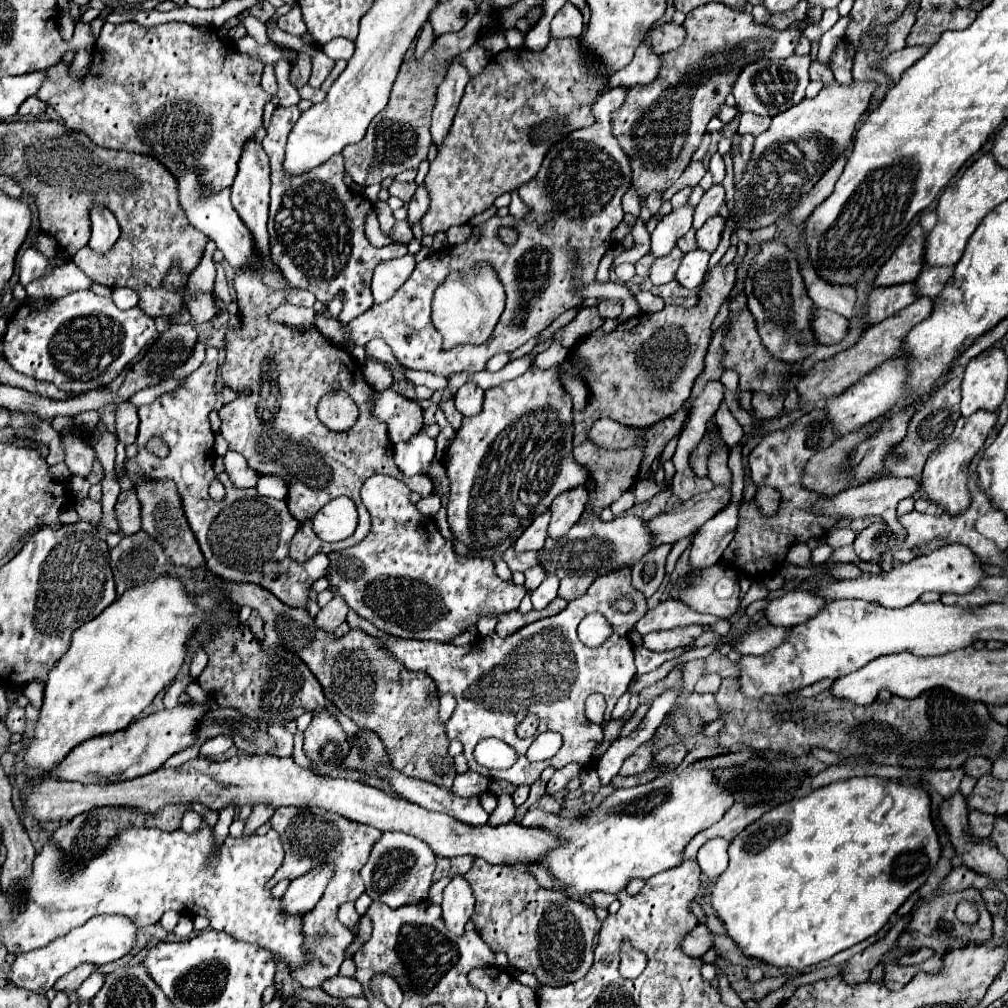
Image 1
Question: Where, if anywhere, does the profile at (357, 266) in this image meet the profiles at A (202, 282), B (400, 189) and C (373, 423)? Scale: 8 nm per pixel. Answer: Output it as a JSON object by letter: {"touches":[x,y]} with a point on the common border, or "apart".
{"A":"apart","B":"apart","C":{"touches":[268,206]}}

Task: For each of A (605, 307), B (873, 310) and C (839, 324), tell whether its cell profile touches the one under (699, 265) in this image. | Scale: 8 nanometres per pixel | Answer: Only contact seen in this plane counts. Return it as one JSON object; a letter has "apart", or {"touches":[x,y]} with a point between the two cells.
{"A":"apart","B":"apart","C":"apart"}

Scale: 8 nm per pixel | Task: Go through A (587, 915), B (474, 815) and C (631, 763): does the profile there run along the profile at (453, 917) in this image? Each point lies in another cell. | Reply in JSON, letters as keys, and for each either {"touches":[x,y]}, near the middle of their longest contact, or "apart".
{"A":{"touches":[472,893]},"B":"apart","C":"apart"}

